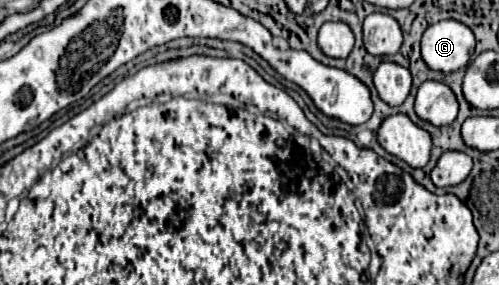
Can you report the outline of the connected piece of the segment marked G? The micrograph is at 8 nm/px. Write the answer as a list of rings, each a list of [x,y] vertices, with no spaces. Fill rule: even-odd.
[[[457,20],[431,24],[421,40],[421,56],[431,70],[453,72],[465,68],[475,50],[475,36]]]

